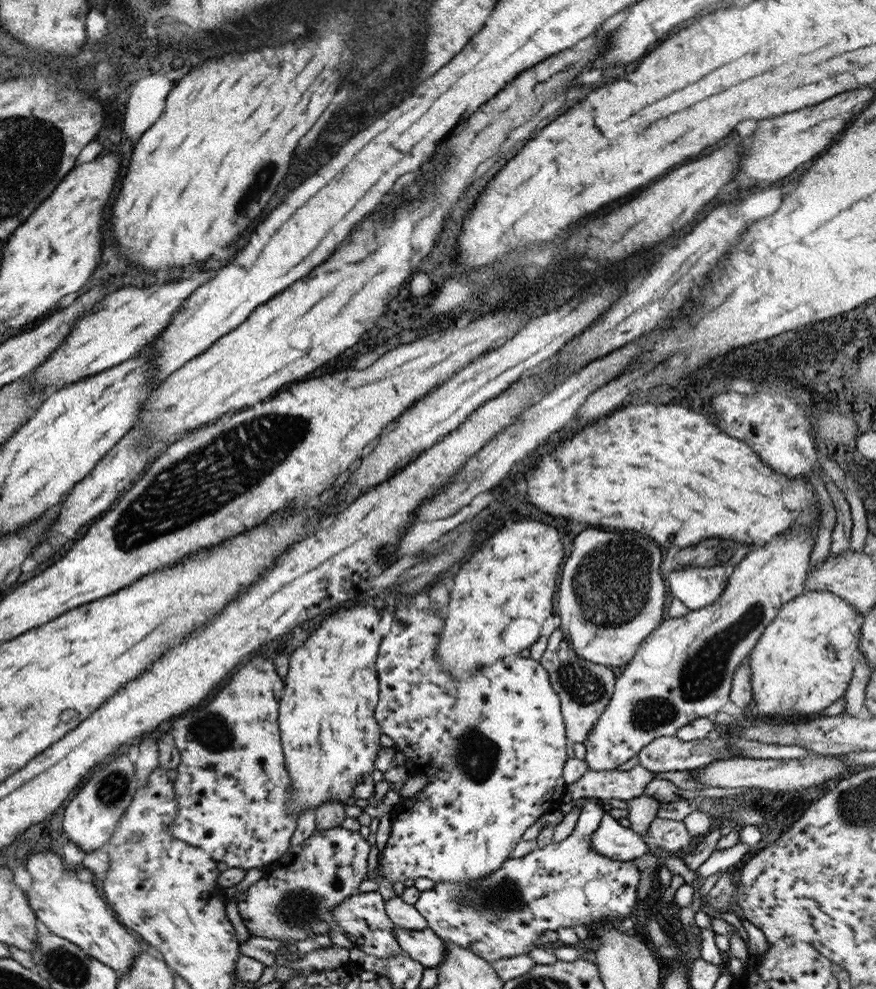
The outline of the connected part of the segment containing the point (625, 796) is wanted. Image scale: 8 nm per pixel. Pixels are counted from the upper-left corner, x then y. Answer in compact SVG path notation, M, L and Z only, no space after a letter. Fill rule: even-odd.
M638 765L626 772L588 770L576 781L567 784L562 802L580 798L603 800L631 800L644 791L646 784L655 779L653 773Z

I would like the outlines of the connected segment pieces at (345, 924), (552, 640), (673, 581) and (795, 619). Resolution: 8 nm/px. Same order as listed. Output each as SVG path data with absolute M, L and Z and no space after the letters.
M377 891L357 892L343 899L341 903L333 907L332 918L345 938L368 955L387 958L403 953L394 939L394 924L387 917L384 901Z
M559 627L547 636L547 646L538 662L545 670L551 688L558 697L567 740L582 743L611 698L615 680L613 672L605 666L591 664L575 656Z
M675 566L672 571L664 573L669 584L671 597L680 600L687 610L714 603L726 587L728 569L722 566L684 567Z
M812 591L810 594L801 592L782 604L746 658L747 672L751 672L754 712L779 716L789 713L808 715L828 709L837 698L841 698L852 678L860 638L855 618L860 615L849 603L833 595L831 591Z

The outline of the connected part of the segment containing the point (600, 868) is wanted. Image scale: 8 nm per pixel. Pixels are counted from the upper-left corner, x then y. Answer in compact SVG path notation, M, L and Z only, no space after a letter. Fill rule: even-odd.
M586 802L582 805L571 834L564 836L563 840L551 840L545 847L537 847L520 858L509 856L499 868L474 883L437 881L431 890L420 892L412 905L427 922L428 928L441 940L469 949L488 963L526 954L533 948L533 940L539 938L545 930L556 931L559 927L573 928L577 925L591 929L597 922L627 918L637 900L639 870L631 861L611 860L590 846L589 837L598 827L604 813L598 805Z

